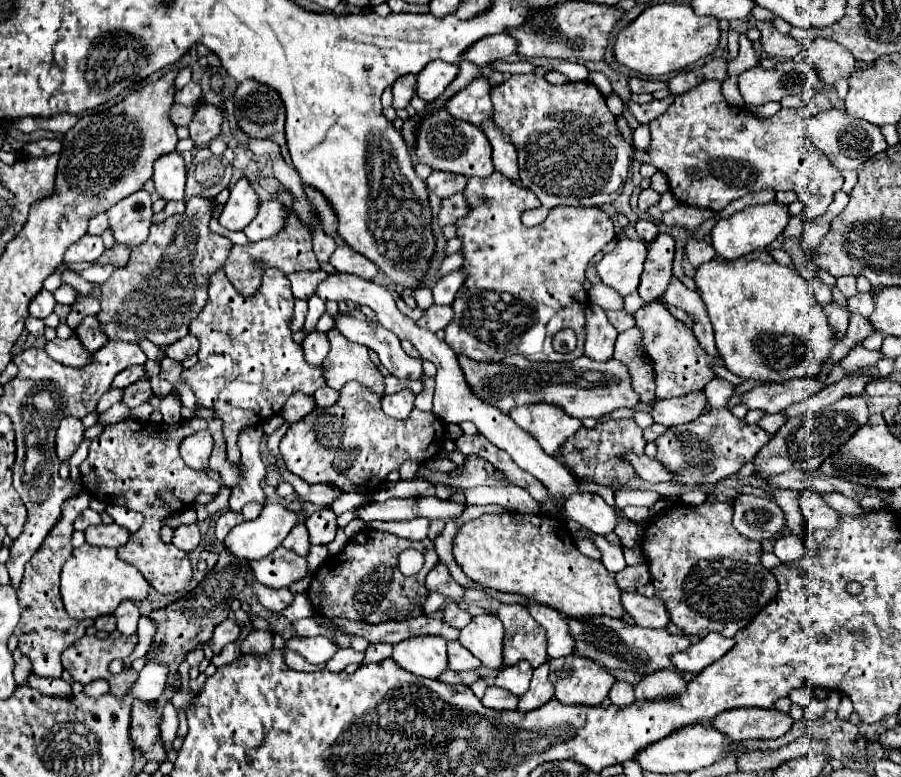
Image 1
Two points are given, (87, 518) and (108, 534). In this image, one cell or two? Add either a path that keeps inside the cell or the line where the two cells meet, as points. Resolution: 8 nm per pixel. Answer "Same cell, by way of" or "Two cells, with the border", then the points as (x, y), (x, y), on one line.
Two cells, with the border (84, 532), (87, 531), (88, 527), (103, 525)

